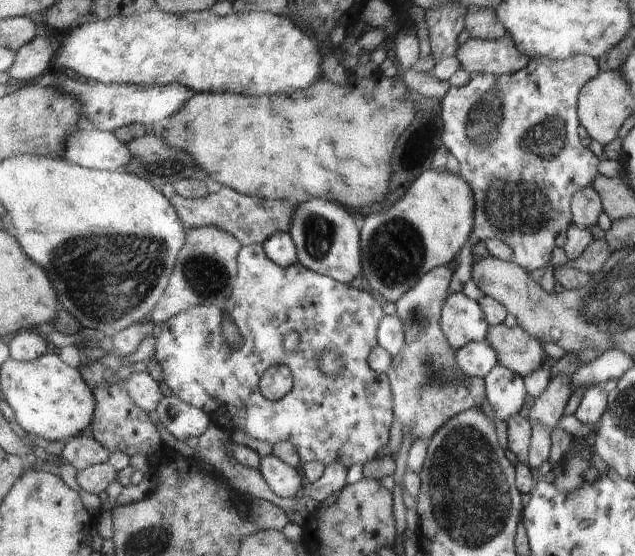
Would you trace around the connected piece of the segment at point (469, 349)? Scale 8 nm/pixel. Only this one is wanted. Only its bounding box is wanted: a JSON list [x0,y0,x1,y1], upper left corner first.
[455,339,497,379]

